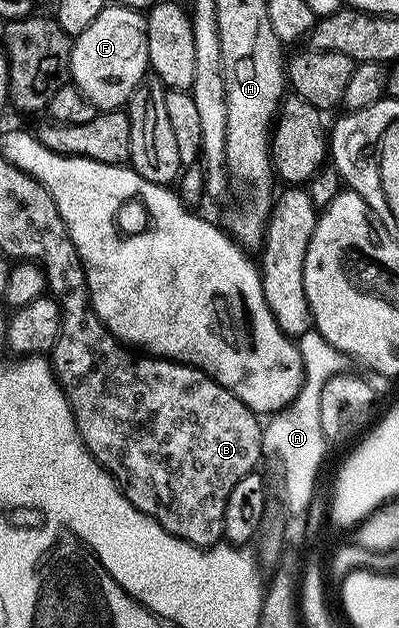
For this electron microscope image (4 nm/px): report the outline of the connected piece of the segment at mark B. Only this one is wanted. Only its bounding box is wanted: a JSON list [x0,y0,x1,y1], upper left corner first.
[58,334,264,548]

